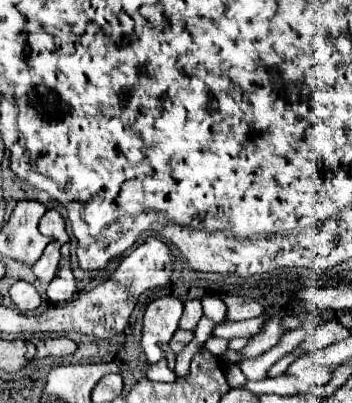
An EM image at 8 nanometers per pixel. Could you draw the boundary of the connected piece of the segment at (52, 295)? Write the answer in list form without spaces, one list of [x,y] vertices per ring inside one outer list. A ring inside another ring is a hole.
[[[65,245],[65,247],[61,247],[59,271],[57,271],[55,279],[47,287],[47,297],[53,303],[67,303],[67,301],[73,299],[75,293],[77,293],[75,277],[73,277],[73,271],[69,267],[69,245]]]

